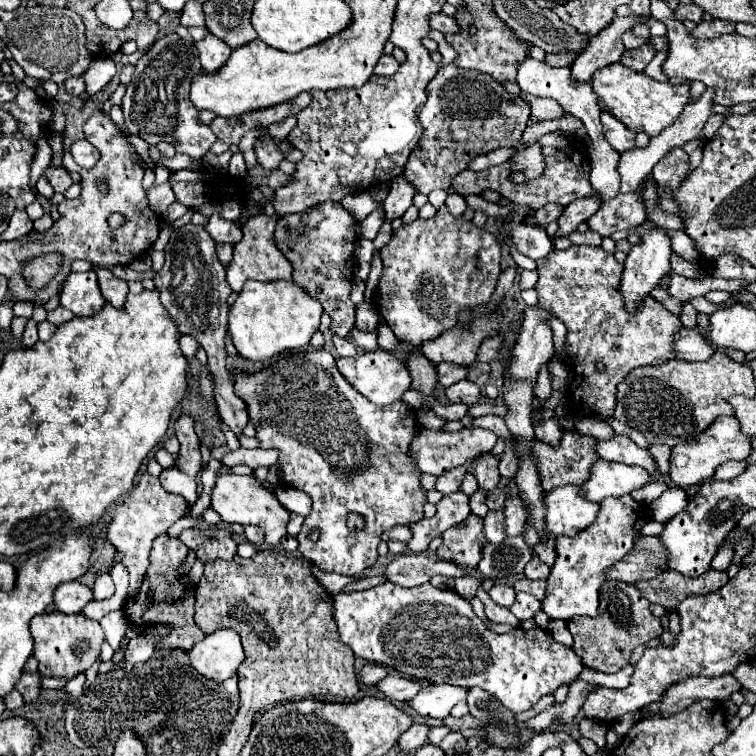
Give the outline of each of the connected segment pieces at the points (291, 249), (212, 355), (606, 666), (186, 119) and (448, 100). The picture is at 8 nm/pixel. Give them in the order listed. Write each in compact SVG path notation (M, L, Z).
M338 202L316 204L316 208L308 208L308 212L282 216L276 222L274 240L294 266L294 282L320 300L324 312L332 316L332 334L348 336L356 316L356 304L350 300L350 288L354 282L354 248L358 242L352 216Z
M182 226L170 236L166 246L166 262L154 278L156 290L160 292L160 302L168 310L170 318L176 322L180 334L192 334L208 354L208 368L214 378L214 398L218 404L218 414L222 422L236 434L248 424L246 404L234 394L230 372L226 370L226 350L224 336L228 328L228 304L230 286L226 282L226 270L216 256L216 244L204 230L204 226Z
M610 580L600 588L598 616L574 616L572 620L568 620L568 630L574 638L572 650L582 658L584 666L604 674L614 674L628 664L630 654L636 646L648 644L650 640L658 638L662 626L660 620L650 612L650 602L640 596L640 590L634 584Z
M176 32L158 38L152 48L138 60L132 82L126 86L122 108L128 130L148 144L158 144L160 140L172 142L176 152L200 160L216 140L210 126L200 122L198 110L190 100L192 80L200 72L202 66L194 44L184 42Z
M456 64L442 66L428 84L426 94L428 100L418 116L424 132L402 172L416 192L422 194L430 194L434 188L448 190L454 176L464 172L472 158L502 146L516 146L530 118L528 102L506 92L492 76L462 70Z

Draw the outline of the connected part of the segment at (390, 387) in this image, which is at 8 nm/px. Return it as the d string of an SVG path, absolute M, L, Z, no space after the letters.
M374 350L374 352L364 352L354 358L338 358L338 370L340 374L370 402L386 406L396 400L402 400L402 394L410 388L410 376L402 360L396 356L388 354L386 350Z

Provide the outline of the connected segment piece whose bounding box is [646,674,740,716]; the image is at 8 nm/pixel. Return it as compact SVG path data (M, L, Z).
M732 674L716 678L688 678L680 680L680 684L672 684L672 688L666 688L664 696L652 702L646 710L650 716L674 716L696 700L726 700L732 692L738 692L738 688L740 682Z

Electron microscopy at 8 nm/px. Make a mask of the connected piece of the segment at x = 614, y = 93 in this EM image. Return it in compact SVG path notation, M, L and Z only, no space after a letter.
M620 62L598 70L596 76L592 76L592 86L598 94L598 106L602 112L616 116L630 130L646 132L648 136L658 136L666 126L674 124L676 116L684 110L690 92L688 84L672 86L668 82L656 82L644 72L634 72Z

